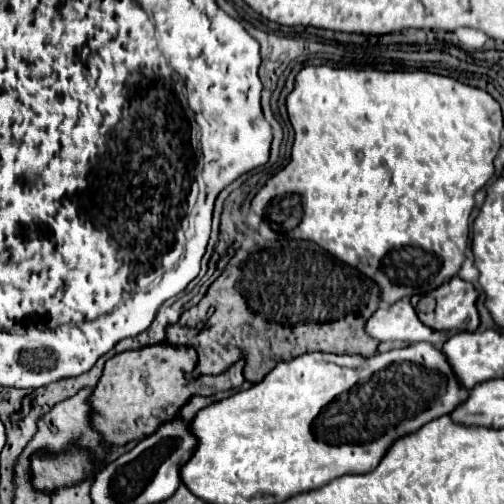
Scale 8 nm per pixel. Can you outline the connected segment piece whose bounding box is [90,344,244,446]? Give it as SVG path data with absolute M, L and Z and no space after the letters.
M168 344L146 346L142 350L112 356L106 362L104 372L90 396L90 408L94 408L94 428L102 432L102 440L106 440L106 444L122 446L154 434L160 424L174 418L176 390L200 390L202 396L212 396L218 390L238 388L244 384L242 362L232 364L228 370L216 376L200 376L190 382L184 374L194 366L194 348L172 348Z

